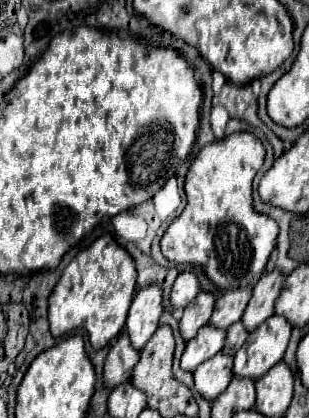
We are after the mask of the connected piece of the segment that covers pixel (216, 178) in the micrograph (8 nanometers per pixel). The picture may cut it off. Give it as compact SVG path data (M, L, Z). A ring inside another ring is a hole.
M231 133L219 141L213 141L205 145L197 157L193 159L187 177L185 177L185 195L187 205L179 217L173 219L173 223L167 227L163 239L161 239L161 253L171 263L195 263L203 267L207 279L223 289L239 289L239 287L253 287L261 273L265 271L265 265L277 247L277 223L261 215L253 209L251 199L251 183L255 173L261 169L265 159L265 149L261 141L253 133Z

